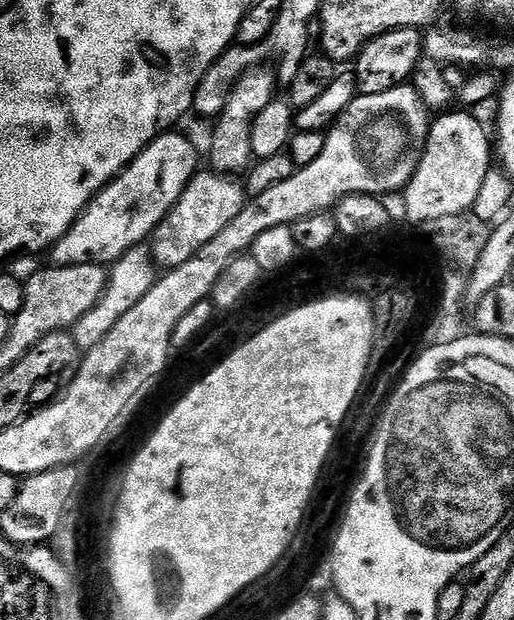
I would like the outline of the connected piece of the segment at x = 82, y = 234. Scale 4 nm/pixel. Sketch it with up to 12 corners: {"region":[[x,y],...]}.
{"region":[[163,131],[94,197],[53,264],[109,266],[153,238],[199,172]]}

